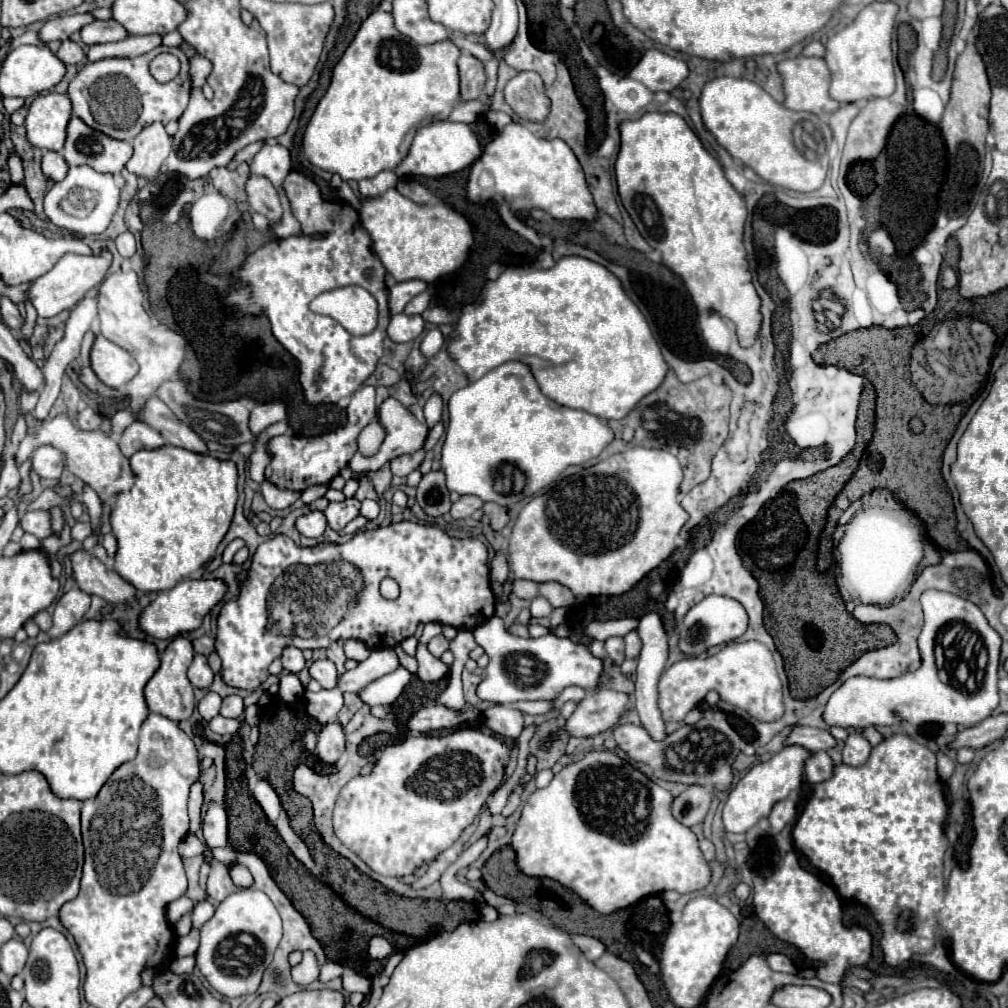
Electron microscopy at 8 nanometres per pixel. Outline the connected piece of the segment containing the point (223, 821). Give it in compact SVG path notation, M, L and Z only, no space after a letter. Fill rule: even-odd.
M209 805L203 817L203 835L211 849L223 847L229 843L227 837L227 813L221 805Z

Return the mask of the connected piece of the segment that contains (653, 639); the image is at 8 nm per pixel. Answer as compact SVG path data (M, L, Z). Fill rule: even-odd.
M653 611L653 613L647 613L641 617L639 621L639 627L637 627L637 633L643 641L643 649L641 649L641 655L639 655L639 665L637 665L637 679L635 679L635 709L641 717L641 723L643 727L651 733L651 737L655 737L657 741L665 737L665 723L661 719L661 713L657 709L657 681L665 669L665 663L667 663L667 657L669 657L669 643L667 643L667 633L663 629L663 623L661 623L661 617Z

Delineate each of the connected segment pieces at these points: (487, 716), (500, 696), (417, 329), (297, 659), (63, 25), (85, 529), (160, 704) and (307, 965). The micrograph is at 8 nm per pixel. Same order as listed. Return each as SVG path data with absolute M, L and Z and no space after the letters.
M493 705L483 711L485 725L507 739L517 739L523 731L523 713L509 705Z
M491 617L475 631L475 641L489 655L487 675L477 687L477 695L491 703L513 703L513 701L553 701L569 685L595 691L601 683L603 661L595 657L585 645L573 643L567 637L547 633L539 639L523 639L507 633L501 617Z
M399 313L399 315L391 315L391 323L387 327L387 335L391 337L391 341L413 341L417 339L425 329L425 321L421 315L407 315L407 313Z
M297 647L283 649L281 661L283 661L283 669L289 671L289 673L299 673L305 667L305 657Z
M75 13L75 15L65 15L65 17L55 17L55 19L49 19L43 29L41 29L41 39L45 43L53 41L53 39L69 39L73 33L81 31L85 25L93 23L95 17L91 13Z
M77 521L73 527L71 527L71 537L77 539L77 541L83 541L89 533L91 533L91 525L89 523L83 523L83 521Z
M183 635L175 637L167 645L167 649L161 653L161 667L155 671L155 675L145 685L145 701L147 701L151 713L159 713L159 715L163 715L171 721L177 721L177 723L191 717L191 713L195 709L195 699L193 699L193 687L187 679L187 667L191 665L193 657L195 657L193 645Z
M305 951L302 960L298 965L291 969L293 981L299 985L309 985L311 981L315 981L319 977L319 963L313 951Z

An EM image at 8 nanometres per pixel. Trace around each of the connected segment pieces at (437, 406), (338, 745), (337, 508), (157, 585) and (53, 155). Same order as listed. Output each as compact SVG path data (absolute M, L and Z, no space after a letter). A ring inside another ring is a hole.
M433 393L429 397L429 401L425 403L425 407L431 407L431 427L441 419L441 409L443 409L443 399L439 393Z
M339 721L327 723L321 727L315 755L325 763L337 763L341 753L345 751L345 731Z
M351 497L341 503L329 503L329 507L325 509L325 517L327 517L327 523L335 531L341 531L351 519L355 519L359 515L359 509L361 509L361 501Z
M163 445L137 451L131 457L131 469L137 475L137 481L131 491L117 495L117 507L111 513L111 527L119 547L115 555L115 571L137 591L165 591L175 587L179 579L185 579L195 569L203 567L215 555L235 513L237 465L231 459L221 461L213 455Z
M45 151L43 161L41 161L41 169L43 169L43 173L49 179L61 181L67 175L69 167L67 167L67 163L65 163L65 159L63 159L61 153L57 153L57 151Z

